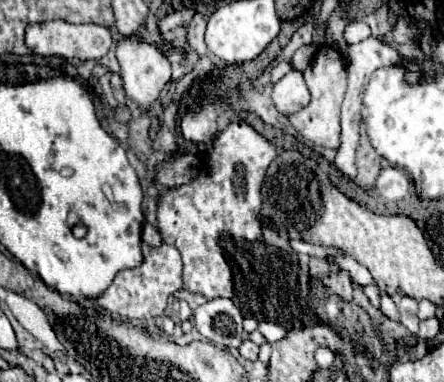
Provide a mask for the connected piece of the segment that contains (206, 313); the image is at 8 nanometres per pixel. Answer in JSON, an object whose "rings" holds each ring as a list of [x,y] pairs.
{"rings":[[[210,299],[194,313],[194,327],[210,343],[224,349],[238,349],[244,341],[242,315],[230,299]]]}

